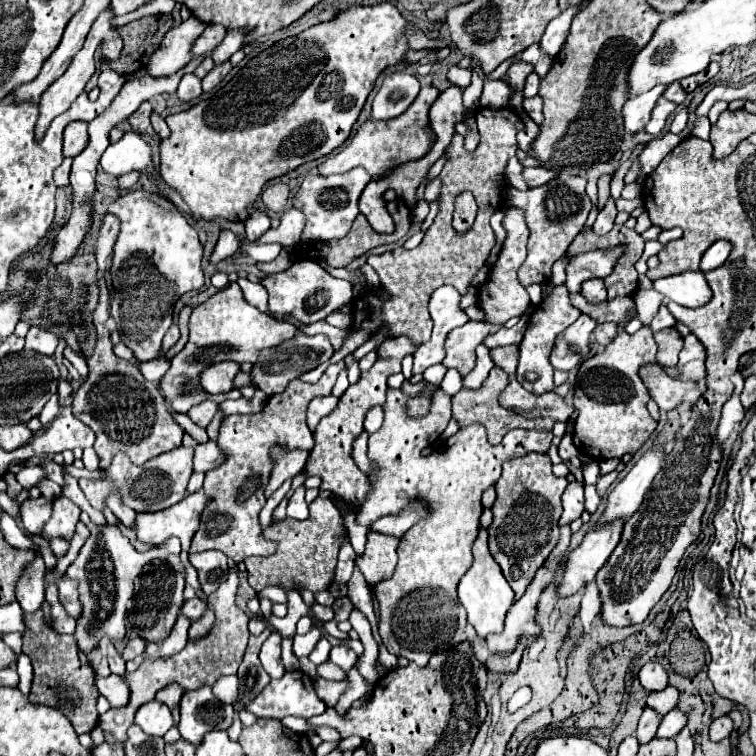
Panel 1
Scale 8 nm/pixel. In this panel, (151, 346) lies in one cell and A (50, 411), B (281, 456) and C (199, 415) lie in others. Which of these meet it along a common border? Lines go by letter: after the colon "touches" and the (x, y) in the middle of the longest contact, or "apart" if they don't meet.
A: apart
B: apart
C: apart

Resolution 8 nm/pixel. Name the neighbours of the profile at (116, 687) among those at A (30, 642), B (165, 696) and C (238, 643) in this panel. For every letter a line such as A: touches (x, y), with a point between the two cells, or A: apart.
A: touches (96, 684)
B: apart
C: touches (128, 691)

